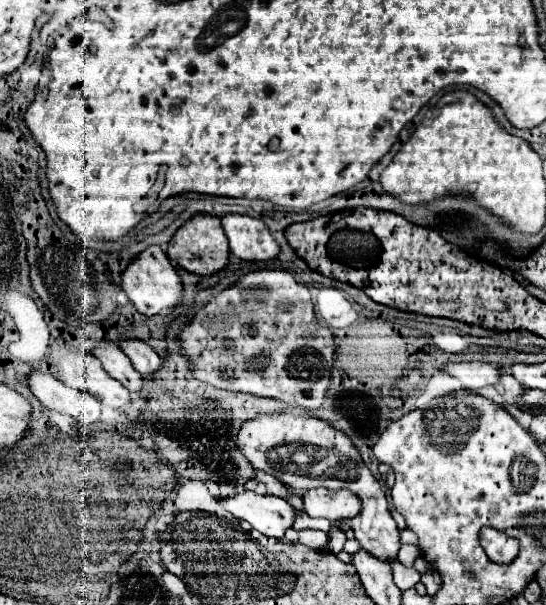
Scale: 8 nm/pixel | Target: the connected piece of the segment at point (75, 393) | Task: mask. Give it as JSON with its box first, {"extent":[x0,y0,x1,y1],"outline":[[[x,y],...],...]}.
{"extent":[29,372,101,426],"outline":[[[31,372],[29,388],[47,410],[67,414],[85,426],[99,422],[101,404],[89,392],[81,394],[79,390],[67,388],[47,372]]]}

